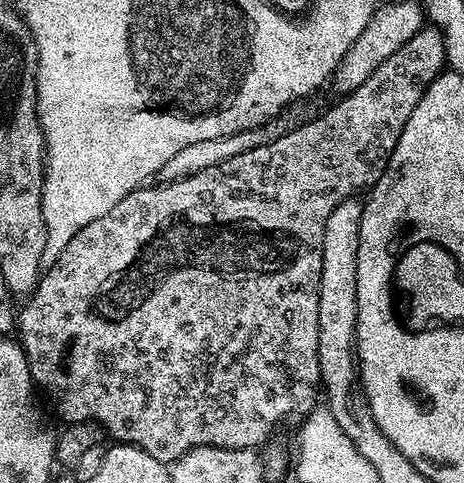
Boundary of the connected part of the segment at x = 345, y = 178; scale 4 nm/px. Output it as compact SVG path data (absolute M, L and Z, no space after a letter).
M432 25L422 26L421 31L415 33L415 37L411 37L411 41L407 41L399 49L395 49L395 53L391 53L391 57L387 57L387 61L383 61L383 65L379 65L379 69L372 71L367 77L367 81L363 81L363 85L359 85L359 89L342 94L338 98L341 100L326 115L321 115L318 119L313 119L310 123L303 124L302 127L294 126L278 139L259 145L247 153L239 153L239 157L231 157L231 161L223 161L211 169L203 169L189 177L176 179L174 183L161 183L156 185L157 187L153 187L154 185L142 185L136 191L132 191L127 197L123 197L123 201L119 201L119 205L115 205L115 209L111 209L111 213L91 221L91 225L83 225L83 229L79 229L79 233L75 233L75 237L71 237L71 241L67 241L67 247L63 249L63 253L59 253L57 260L37 280L37 286L33 288L28 296L27 302L29 304L22 311L20 308L19 311L19 331L21 329L19 342L29 362L29 372L33 382L39 385L40 390L42 387L49 394L50 401L57 406L58 413L65 418L64 422L70 424L92 421L104 428L108 434L110 431L117 443L130 443L133 447L141 447L147 453L151 453L151 457L155 457L159 462L172 465L181 456L196 447L222 447L223 449L239 449L240 451L260 448L260 443L288 415L304 417L309 414L309 410L312 407L318 406L319 399L317 399L317 393L319 397L319 388L321 387L319 357L317 356L319 353L319 277L323 273L323 229L325 228L325 222L327 217L331 217L333 210L344 199L354 198L358 193L361 193L357 191L362 191L362 193L368 192L379 181L379 177L387 169L391 153L399 141L399 133L403 129L403 125L407 125L407 117L411 117L411 109L415 109L415 105L419 105L419 97L423 97L423 93L429 88L429 83L435 81L435 77L442 74L446 67L445 46L443 45L443 37L440 30Z

